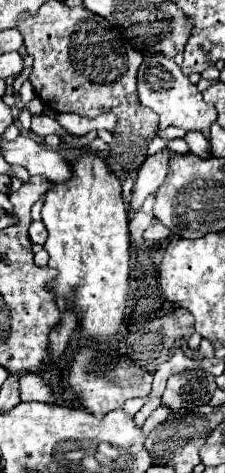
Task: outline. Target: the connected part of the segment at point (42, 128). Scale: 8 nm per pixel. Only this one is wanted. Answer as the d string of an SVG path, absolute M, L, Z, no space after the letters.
M41 113L41 115L33 115L31 131L37 133L37 135L41 135L41 137L47 137L47 135L51 135L51 133L61 135L61 125L59 125L53 117Z

